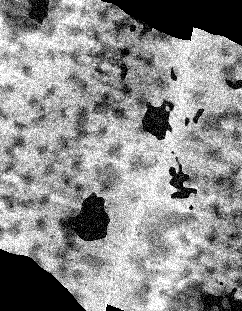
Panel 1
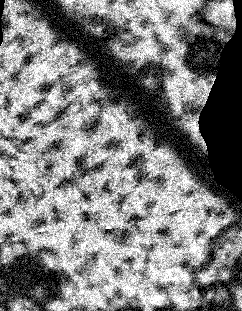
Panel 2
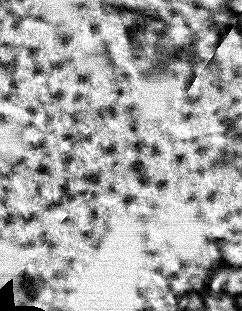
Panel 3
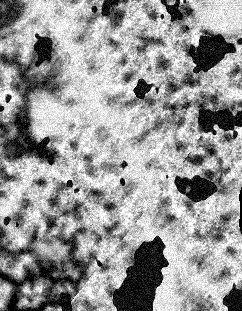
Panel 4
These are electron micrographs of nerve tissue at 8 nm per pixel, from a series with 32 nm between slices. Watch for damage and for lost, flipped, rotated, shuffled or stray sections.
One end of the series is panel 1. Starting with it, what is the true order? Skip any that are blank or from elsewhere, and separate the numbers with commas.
1, 4, 2, 3

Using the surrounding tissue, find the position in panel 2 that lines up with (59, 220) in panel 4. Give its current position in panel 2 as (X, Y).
(227, 221)

